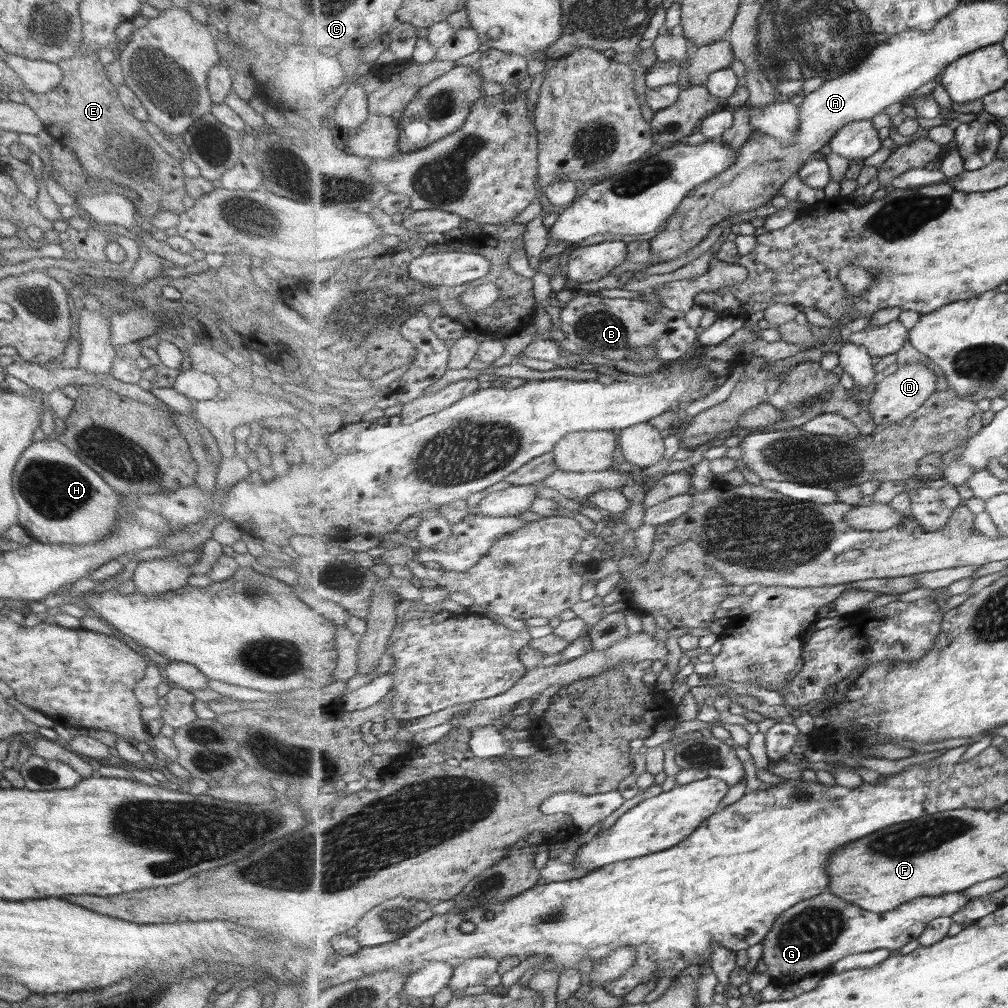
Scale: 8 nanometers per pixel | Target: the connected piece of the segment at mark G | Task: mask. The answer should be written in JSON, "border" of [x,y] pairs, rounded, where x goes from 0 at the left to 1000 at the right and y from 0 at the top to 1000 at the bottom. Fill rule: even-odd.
{"border":[[[957,884],[951,886],[938,887],[932,890],[912,890],[904,895],[899,895],[897,898],[891,899],[888,903],[882,905],[864,905],[858,903],[845,894],[839,894],[830,888],[818,885],[817,887],[806,890],[797,895],[793,895],[785,902],[781,902],[769,914],[767,923],[763,925],[762,929],[758,931],[757,948],[752,952],[751,960],[746,962],[744,967],[750,964],[758,964],[763,968],[769,970],[767,974],[775,980],[781,981],[782,978],[789,976],[808,965],[819,965],[822,963],[824,956],[829,952],[834,952],[842,946],[854,946],[854,944],[866,944],[866,942],[874,942],[880,940],[883,942],[890,942],[896,940],[898,937],[910,933],[921,917],[932,910],[944,910],[948,905],[951,905],[962,892],[957,888]]]}

